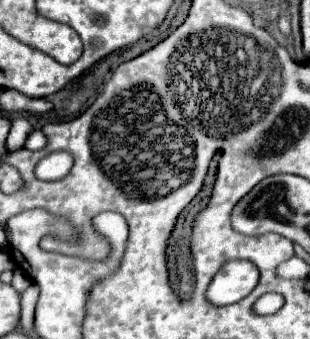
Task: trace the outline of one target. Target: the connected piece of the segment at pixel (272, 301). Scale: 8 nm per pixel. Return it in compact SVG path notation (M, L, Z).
M268 293L260 297L254 304L254 312L258 314L272 314L284 304L284 298L276 293Z

